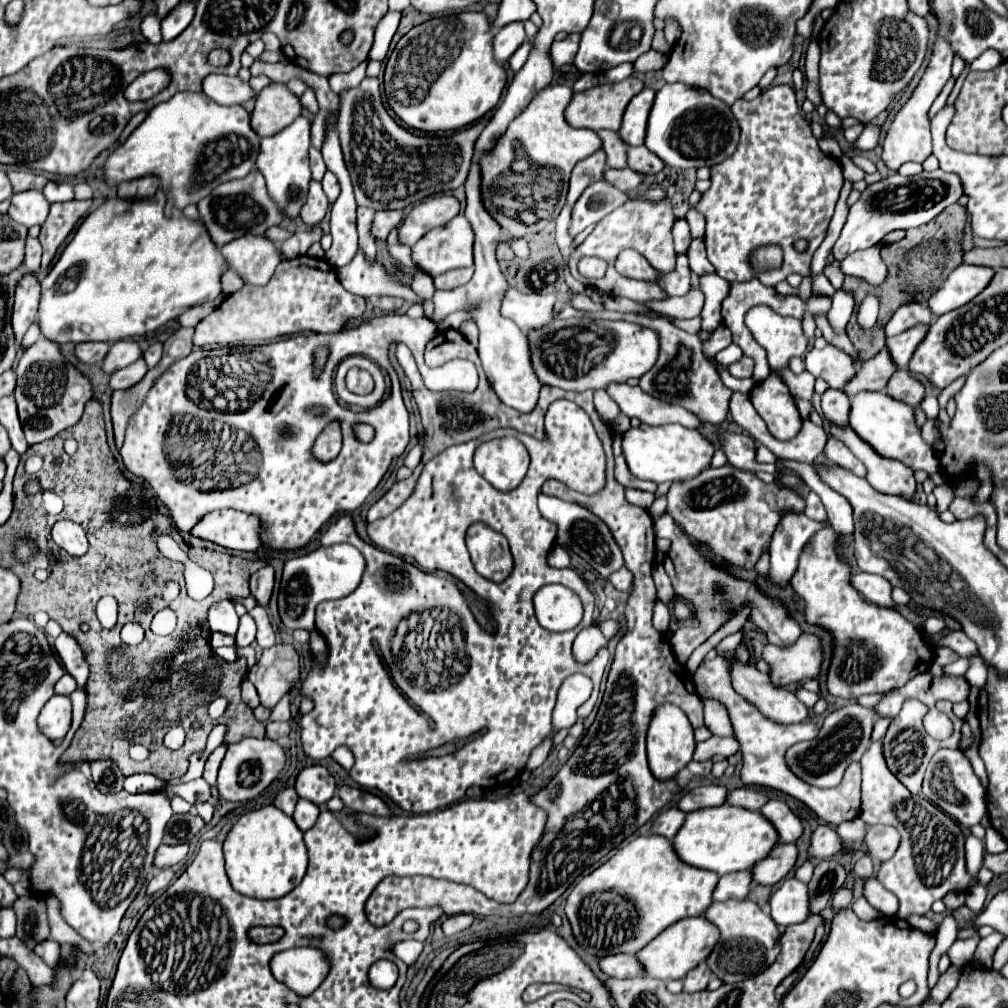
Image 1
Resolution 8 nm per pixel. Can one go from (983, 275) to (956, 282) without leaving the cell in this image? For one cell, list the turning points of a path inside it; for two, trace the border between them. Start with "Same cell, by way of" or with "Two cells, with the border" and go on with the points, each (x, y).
Same cell, by way of (970, 274)

